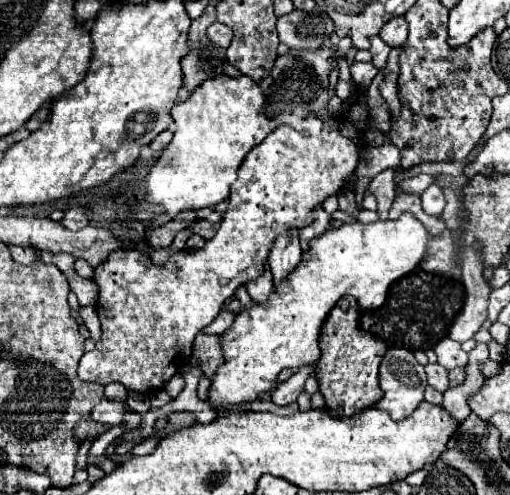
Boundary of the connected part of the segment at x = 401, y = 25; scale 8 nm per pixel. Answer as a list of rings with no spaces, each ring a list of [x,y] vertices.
[[[404,17],[390,19],[380,31],[380,39],[390,47],[402,47],[406,37],[408,37],[408,23]]]

